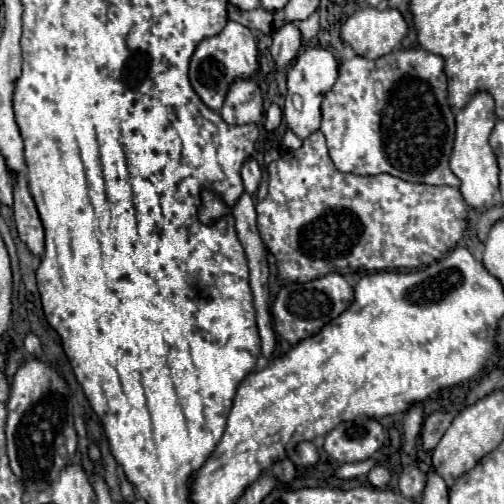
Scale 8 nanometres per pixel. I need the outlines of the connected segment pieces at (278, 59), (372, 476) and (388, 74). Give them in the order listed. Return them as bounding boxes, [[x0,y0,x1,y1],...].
[[270,24,302,68],[368,464,390,488],[322,48,460,188]]

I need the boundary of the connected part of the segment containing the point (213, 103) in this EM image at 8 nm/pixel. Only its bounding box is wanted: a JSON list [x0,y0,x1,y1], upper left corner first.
[190,20,258,112]

